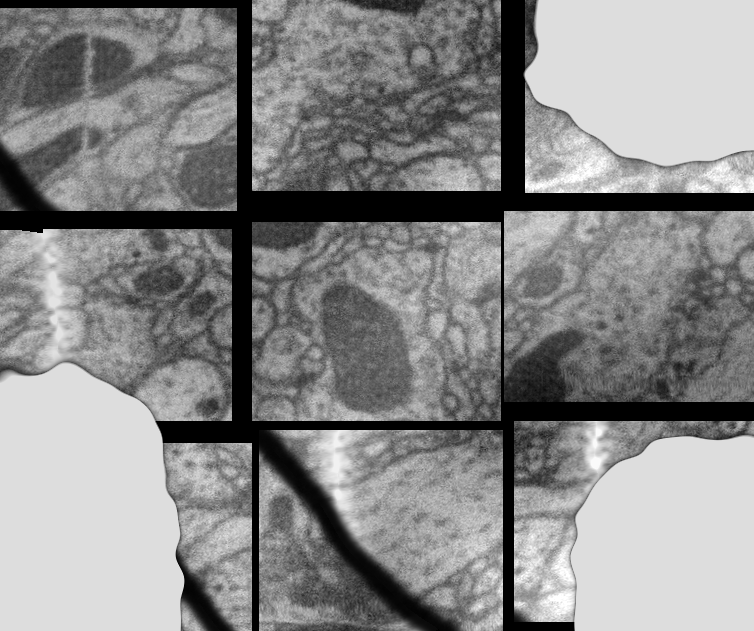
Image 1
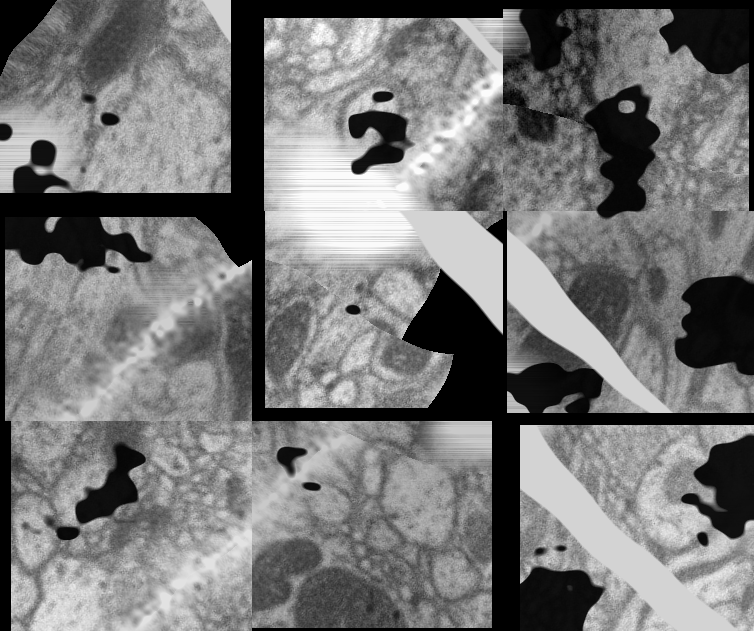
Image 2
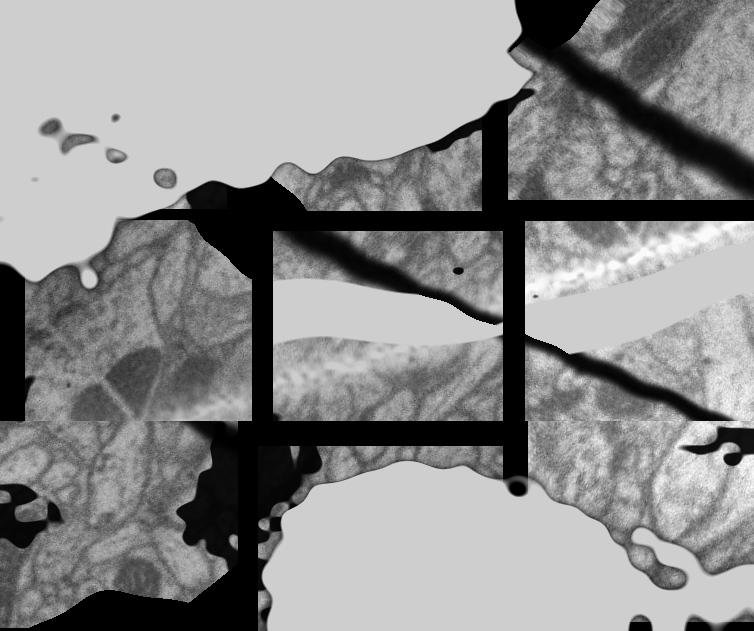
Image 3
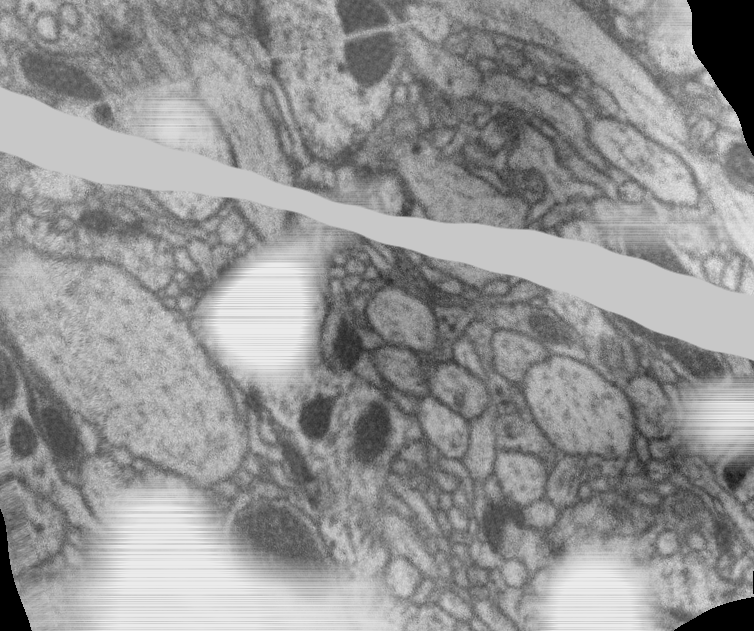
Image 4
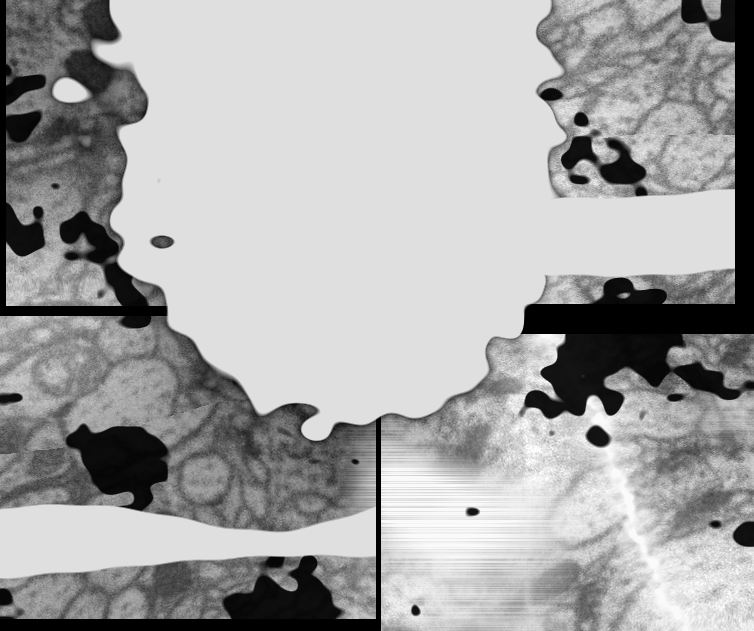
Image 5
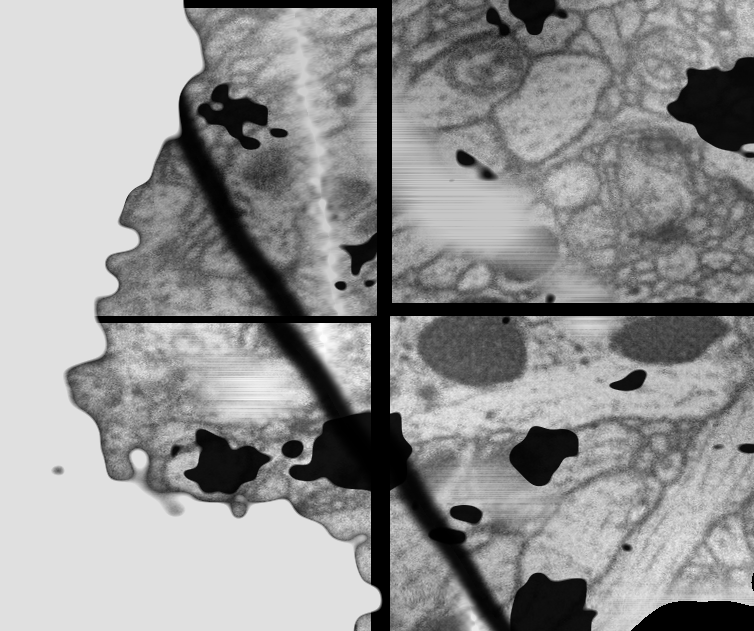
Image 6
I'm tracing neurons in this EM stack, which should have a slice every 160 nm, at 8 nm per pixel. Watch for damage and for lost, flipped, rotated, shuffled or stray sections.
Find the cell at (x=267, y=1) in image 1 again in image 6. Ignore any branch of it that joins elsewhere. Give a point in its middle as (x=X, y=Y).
(x=575, y=184)

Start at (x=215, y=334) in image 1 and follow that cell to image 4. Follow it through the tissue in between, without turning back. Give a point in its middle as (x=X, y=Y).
(x=654, y=417)

